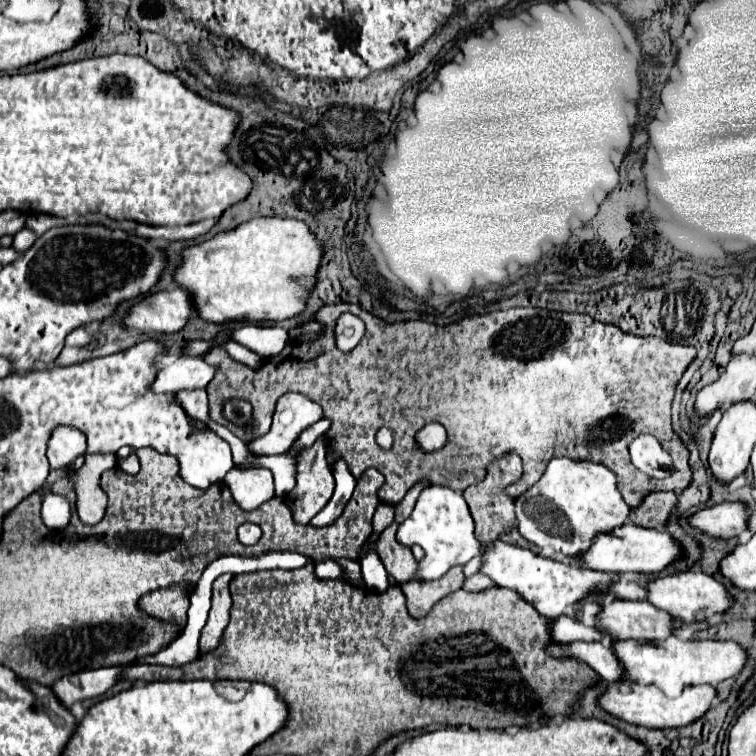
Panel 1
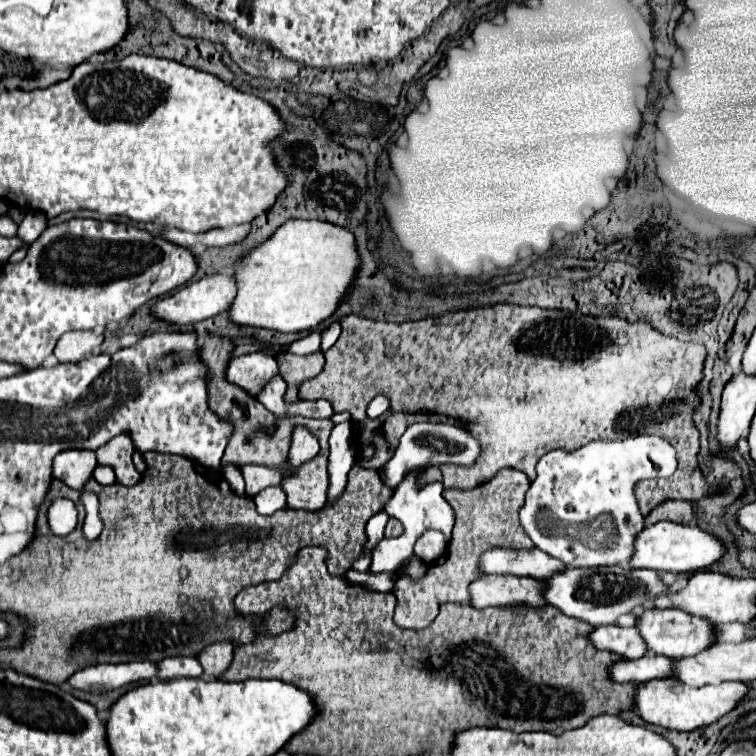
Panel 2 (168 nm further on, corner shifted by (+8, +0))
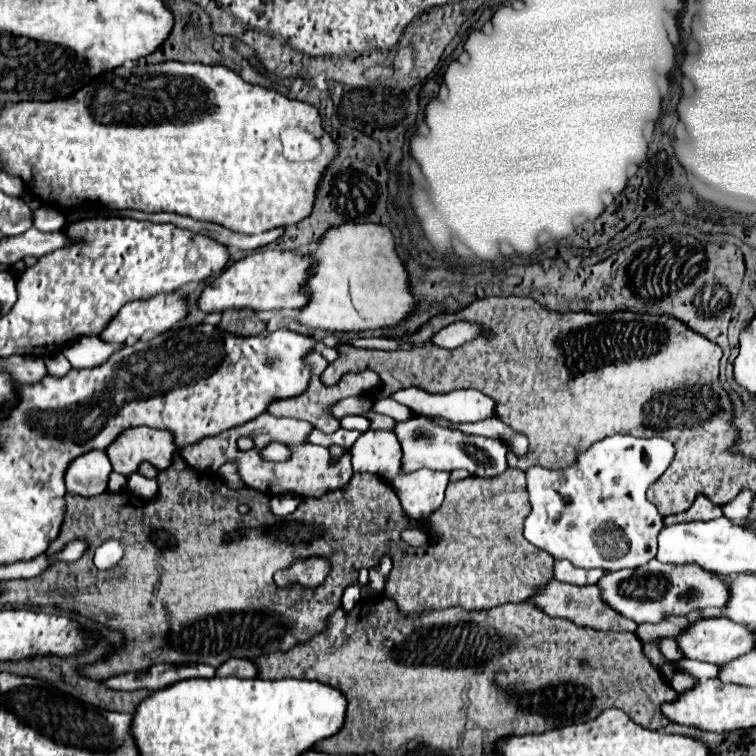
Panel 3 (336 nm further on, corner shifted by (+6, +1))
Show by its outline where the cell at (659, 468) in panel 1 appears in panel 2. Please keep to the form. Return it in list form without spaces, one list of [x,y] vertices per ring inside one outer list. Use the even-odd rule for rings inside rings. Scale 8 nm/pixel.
[[[634,436],[628,440],[592,440],[590,444],[566,452],[566,450],[552,450],[548,452],[538,464],[536,464],[536,478],[530,482],[530,488],[526,492],[526,504],[520,510],[520,524],[526,530],[526,534],[530,536],[530,540],[536,544],[536,548],[544,550],[546,554],[550,554],[552,558],[562,560],[568,568],[598,568],[598,566],[614,566],[614,564],[622,564],[628,562],[634,556],[634,540],[636,536],[644,530],[644,516],[638,508],[636,496],[634,496],[634,488],[640,480],[646,478],[668,478],[672,476],[676,470],[676,450],[672,448],[672,444],[660,436]]]

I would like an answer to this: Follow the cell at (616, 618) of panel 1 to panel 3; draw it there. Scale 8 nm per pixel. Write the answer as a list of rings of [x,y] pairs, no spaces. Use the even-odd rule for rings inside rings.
[[[710,617],[710,619],[696,619],[686,625],[686,629],[676,637],[676,643],[684,657],[698,659],[706,663],[726,663],[732,661],[752,649],[752,631],[744,625],[738,625],[726,617]]]

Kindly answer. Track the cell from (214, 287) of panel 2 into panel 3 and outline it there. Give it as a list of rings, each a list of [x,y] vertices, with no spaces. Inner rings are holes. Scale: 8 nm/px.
[[[266,249],[260,253],[250,253],[248,257],[232,263],[228,269],[224,269],[200,295],[198,299],[198,309],[204,313],[222,313],[230,307],[240,307],[240,309],[264,309],[264,311],[274,311],[274,309],[298,309],[304,305],[306,295],[298,293],[302,287],[302,281],[308,279],[308,267],[312,259],[290,253],[290,251],[280,251],[280,249]]]

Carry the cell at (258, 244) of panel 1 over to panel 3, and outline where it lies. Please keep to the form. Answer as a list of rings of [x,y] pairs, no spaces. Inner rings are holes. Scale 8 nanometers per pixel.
[[[344,223],[342,227],[330,227],[318,239],[318,247],[310,251],[308,257],[312,257],[314,263],[310,265],[308,281],[304,283],[304,287],[300,287],[300,291],[308,295],[308,303],[302,309],[298,309],[296,321],[300,325],[326,329],[326,331],[364,331],[364,329],[380,329],[386,325],[396,325],[414,311],[416,297],[408,293],[406,269],[394,253],[394,239],[388,227],[374,223],[366,223],[366,225]]]

